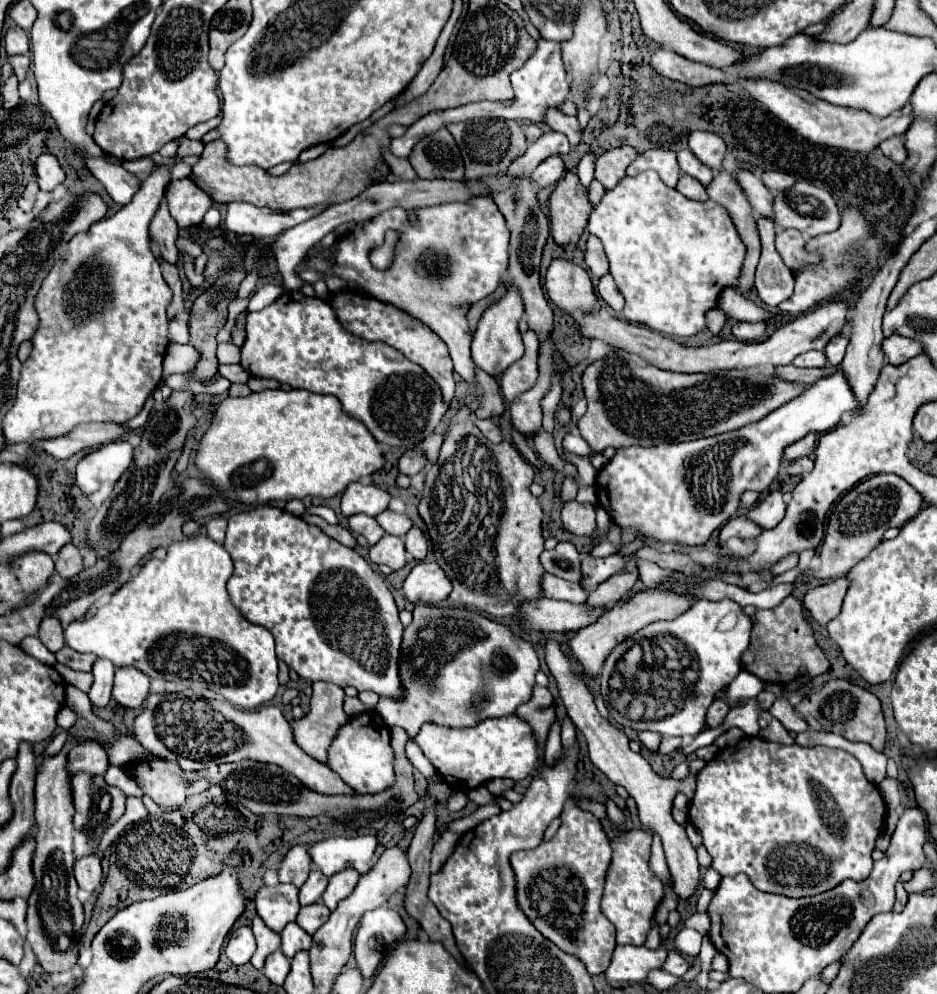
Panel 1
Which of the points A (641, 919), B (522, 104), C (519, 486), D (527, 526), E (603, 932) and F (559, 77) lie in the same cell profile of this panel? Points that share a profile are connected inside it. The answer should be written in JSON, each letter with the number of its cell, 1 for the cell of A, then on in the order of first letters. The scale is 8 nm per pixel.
{"A":1,"B":2,"C":3,"D":3,"E":4,"F":2}

